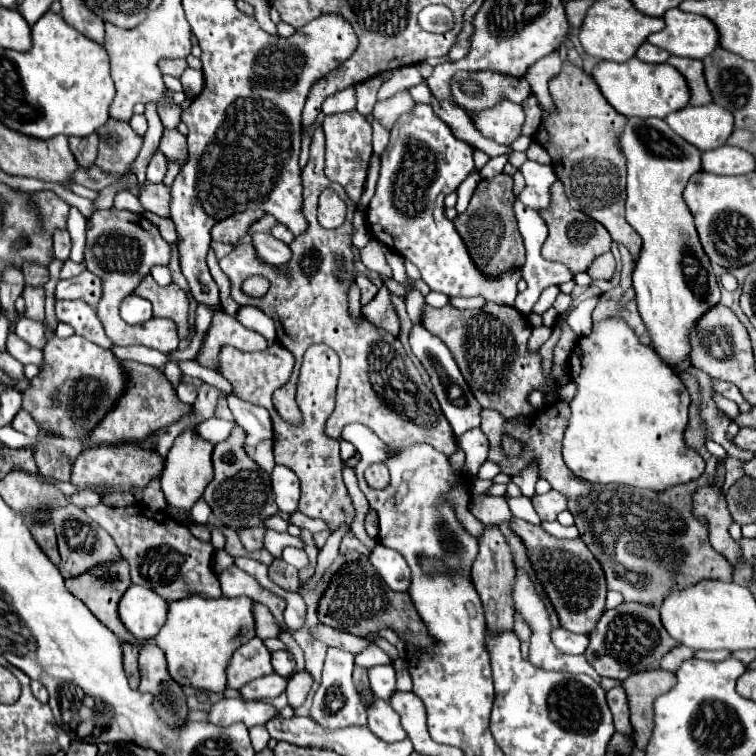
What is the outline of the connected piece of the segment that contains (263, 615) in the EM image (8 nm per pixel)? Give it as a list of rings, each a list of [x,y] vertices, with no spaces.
[[[255,604],[255,624],[257,624],[257,636],[259,638],[277,638],[281,634],[281,628],[277,626],[273,614],[269,614],[269,608],[263,604]]]

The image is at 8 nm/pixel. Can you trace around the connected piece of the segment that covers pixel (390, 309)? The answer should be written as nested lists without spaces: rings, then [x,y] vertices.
[[[383,284],[377,292],[377,296],[361,308],[361,314],[363,318],[367,318],[371,324],[391,332],[393,336],[399,334],[399,316],[395,312],[395,306],[391,302],[391,294],[387,290],[387,286]]]

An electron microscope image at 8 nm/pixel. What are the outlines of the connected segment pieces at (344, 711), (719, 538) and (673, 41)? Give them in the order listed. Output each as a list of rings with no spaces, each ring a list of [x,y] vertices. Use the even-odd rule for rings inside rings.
[[[329,648],[327,650],[327,658],[325,658],[325,668],[323,668],[323,678],[321,684],[313,696],[313,704],[311,704],[311,718],[317,724],[323,724],[325,728],[345,728],[345,726],[353,726],[353,722],[361,722],[361,726],[367,724],[367,714],[365,714],[365,706],[361,702],[361,696],[351,680],[351,672],[355,666],[355,654],[347,652],[347,650],[337,650],[337,648]]]
[[[721,464],[717,470],[717,484],[713,488],[701,488],[693,494],[693,502],[695,502],[693,512],[701,514],[707,520],[711,546],[719,554],[723,554],[731,564],[737,564],[737,560],[741,558],[741,552],[739,552],[737,542],[729,536],[729,530],[727,530],[733,518],[721,494],[723,476],[725,476],[725,466]]]
[[[673,8],[665,12],[663,20],[665,28],[651,34],[647,40],[657,48],[667,50],[671,56],[703,60],[719,46],[717,26],[701,14],[687,14]]]

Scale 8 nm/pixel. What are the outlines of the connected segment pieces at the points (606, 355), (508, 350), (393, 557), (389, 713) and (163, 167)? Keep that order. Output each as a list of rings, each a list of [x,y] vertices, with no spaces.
[[[621,316],[595,322],[593,330],[577,340],[569,364],[575,364],[575,368],[569,370],[569,378],[577,386],[577,392],[569,402],[571,418],[563,438],[563,460],[575,476],[597,484],[627,484],[663,492],[703,474],[703,458],[689,448],[683,438],[689,422],[689,392],[651,346],[639,342],[637,334]]]
[[[485,302],[479,310],[457,310],[449,304],[443,308],[425,306],[423,326],[447,344],[465,382],[483,408],[493,408],[505,418],[533,412],[533,406],[527,404],[527,394],[543,384],[543,376],[541,360],[527,354],[531,324],[521,312],[513,306],[493,302]]]
[[[377,542],[369,560],[377,568],[377,572],[383,576],[383,580],[387,582],[387,586],[391,590],[405,592],[409,588],[411,572],[409,572],[407,562],[401,558],[401,554],[393,552],[393,550],[389,550]]]
[[[375,698],[367,714],[369,714],[369,730],[383,742],[399,742],[407,738],[399,722],[399,714],[385,700]]]
[[[155,152],[153,158],[151,158],[151,162],[149,162],[149,166],[147,166],[147,180],[153,182],[153,184],[159,184],[163,180],[165,172],[167,172],[167,160],[165,160],[165,156],[161,152]]]

